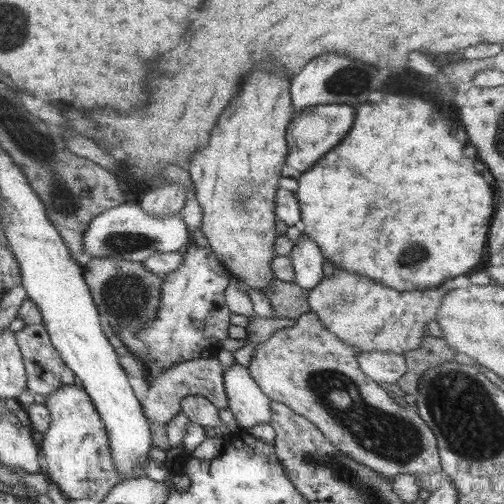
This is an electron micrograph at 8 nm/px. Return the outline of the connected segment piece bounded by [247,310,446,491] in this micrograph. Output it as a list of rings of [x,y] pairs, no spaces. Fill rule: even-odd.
[[[314,311],[299,316],[295,322],[293,326],[276,330],[268,340],[255,348],[247,368],[263,392],[271,400],[281,402],[295,414],[312,422],[348,458],[388,478],[398,474],[411,474],[418,479],[418,484],[424,490],[438,490],[446,474],[441,467],[437,438],[420,418],[416,408],[406,409],[398,405],[388,395],[388,391],[368,378],[358,366],[359,351],[332,334]]]

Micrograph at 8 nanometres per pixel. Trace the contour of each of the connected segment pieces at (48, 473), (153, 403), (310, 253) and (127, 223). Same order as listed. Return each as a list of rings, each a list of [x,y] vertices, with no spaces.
[[[80,383],[64,385],[47,396],[45,405],[50,411],[50,425],[37,439],[44,475],[68,499],[102,501],[122,478],[112,460],[106,427],[89,394]]]
[[[218,357],[197,358],[180,362],[150,377],[148,393],[142,403],[146,418],[158,422],[166,428],[167,423],[176,417],[181,410],[181,400],[190,396],[207,398],[219,409],[229,408],[229,400],[225,393],[223,381],[224,368]]]
[[[306,235],[295,242],[289,254],[294,267],[294,284],[304,290],[316,288],[325,278],[322,266],[325,258],[319,246]]]
[[[138,202],[125,203],[102,212],[89,223],[83,234],[83,250],[92,258],[122,258],[142,262],[155,252],[184,251],[192,233],[180,213],[154,217],[146,213]]]

